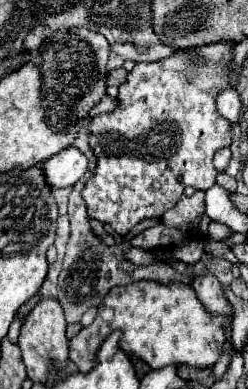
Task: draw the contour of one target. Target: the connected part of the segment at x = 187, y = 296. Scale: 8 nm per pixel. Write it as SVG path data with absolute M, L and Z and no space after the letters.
M138 280L126 286L114 286L104 298L102 308L112 308L112 320L104 320L100 314L96 320L82 328L70 340L70 360L78 366L80 372L86 372L94 366L94 352L108 338L110 332L122 330L120 348L126 354L136 354L146 360L150 368L158 370L168 364L190 364L196 368L212 366L222 356L222 346L226 344L226 332L232 326L230 318L218 318L210 314L198 300L190 284L160 284L154 280Z

